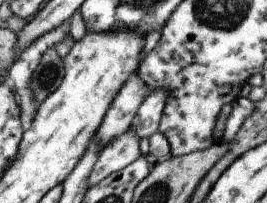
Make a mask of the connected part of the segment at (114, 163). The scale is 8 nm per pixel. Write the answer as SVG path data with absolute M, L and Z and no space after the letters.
M131 129L117 137L101 151L96 165L91 169L89 187L103 182L109 175L134 163L140 153L140 139Z

